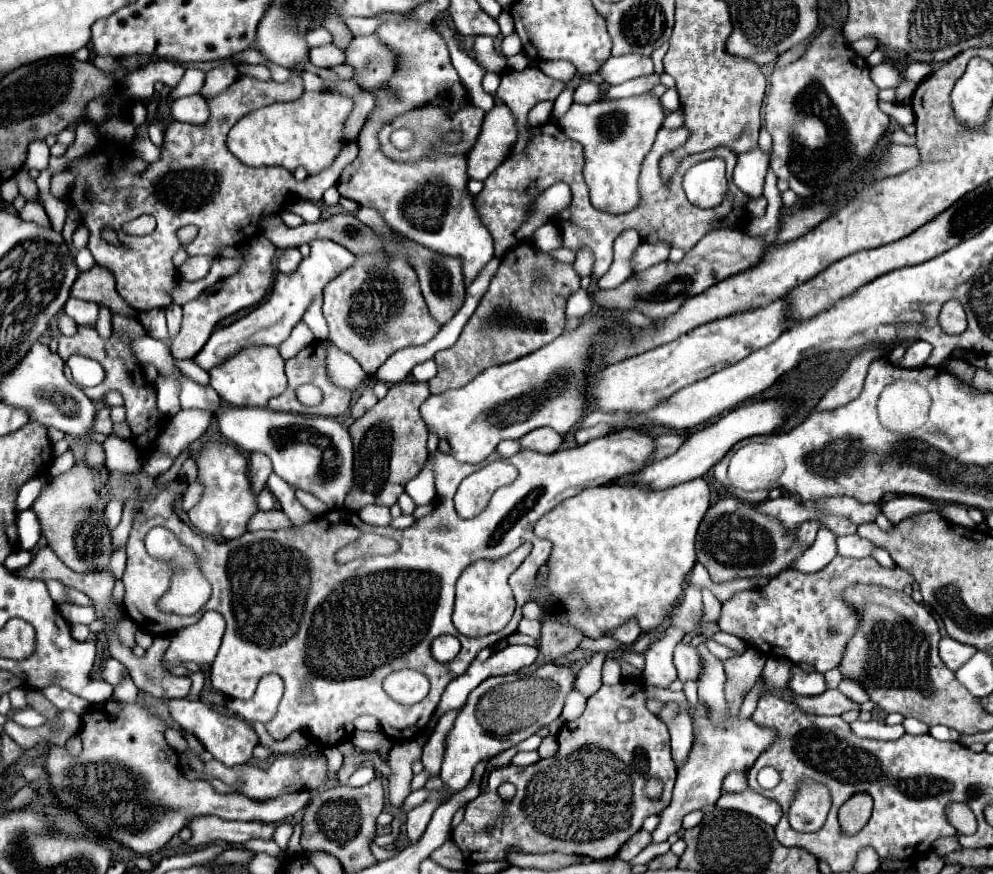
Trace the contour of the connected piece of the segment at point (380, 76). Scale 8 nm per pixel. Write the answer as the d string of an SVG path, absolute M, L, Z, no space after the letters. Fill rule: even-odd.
M375 33L353 37L345 49L345 65L355 69L353 81L361 91L385 87L397 71L397 55Z

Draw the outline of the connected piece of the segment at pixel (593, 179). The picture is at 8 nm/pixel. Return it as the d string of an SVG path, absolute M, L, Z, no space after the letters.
M643 93L627 99L605 99L595 103L579 105L573 103L565 117L559 121L563 133L583 145L585 165L583 175L589 187L591 205L599 211L621 215L637 209L641 193L637 187L639 171L645 155L651 151L657 131L663 127L665 111L659 97Z

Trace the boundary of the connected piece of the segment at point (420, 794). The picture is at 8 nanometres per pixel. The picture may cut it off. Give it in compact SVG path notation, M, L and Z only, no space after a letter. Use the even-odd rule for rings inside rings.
M425 787L419 789L419 791L413 791L413 793L405 799L405 805L403 805L402 810L406 813L411 811L411 809L421 805L427 797L429 797L429 789L425 789Z

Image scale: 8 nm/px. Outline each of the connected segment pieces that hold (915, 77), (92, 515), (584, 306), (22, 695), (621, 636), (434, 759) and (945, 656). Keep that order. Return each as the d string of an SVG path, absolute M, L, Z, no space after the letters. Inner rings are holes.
M911 63L905 71L903 80L913 81L913 83L921 83L925 77L933 75L935 73L935 65L929 65L929 63Z
M85 461L75 463L67 473L53 477L31 505L41 533L55 555L77 573L103 571L109 567L113 555L113 539L105 525L105 501L95 489L93 471Z
M579 289L569 297L565 317L567 317L567 321L573 317L585 317L591 311L591 307L593 307L593 301L589 299L589 293L585 289Z
M17 687L17 689L11 689L9 691L9 699L11 707L14 710L20 710L27 707L27 693L25 693L25 687Z
M625 623L625 627L619 627L617 631L613 631L611 637L615 637L617 641L621 641L625 645L631 645L639 635L641 635L641 631L639 631L637 623Z
M457 711L445 715L439 719L433 735L429 737L427 745L423 747L423 757L421 763L425 767L425 771L429 773L429 777L439 775L439 767L441 767L441 755L443 755L443 739L445 739L445 731L449 731L449 727L453 725L453 719L457 717Z
M943 637L939 643L939 657L943 659L943 663L951 669L957 671L965 661L969 661L973 657L975 649L963 643L957 643L951 637Z

